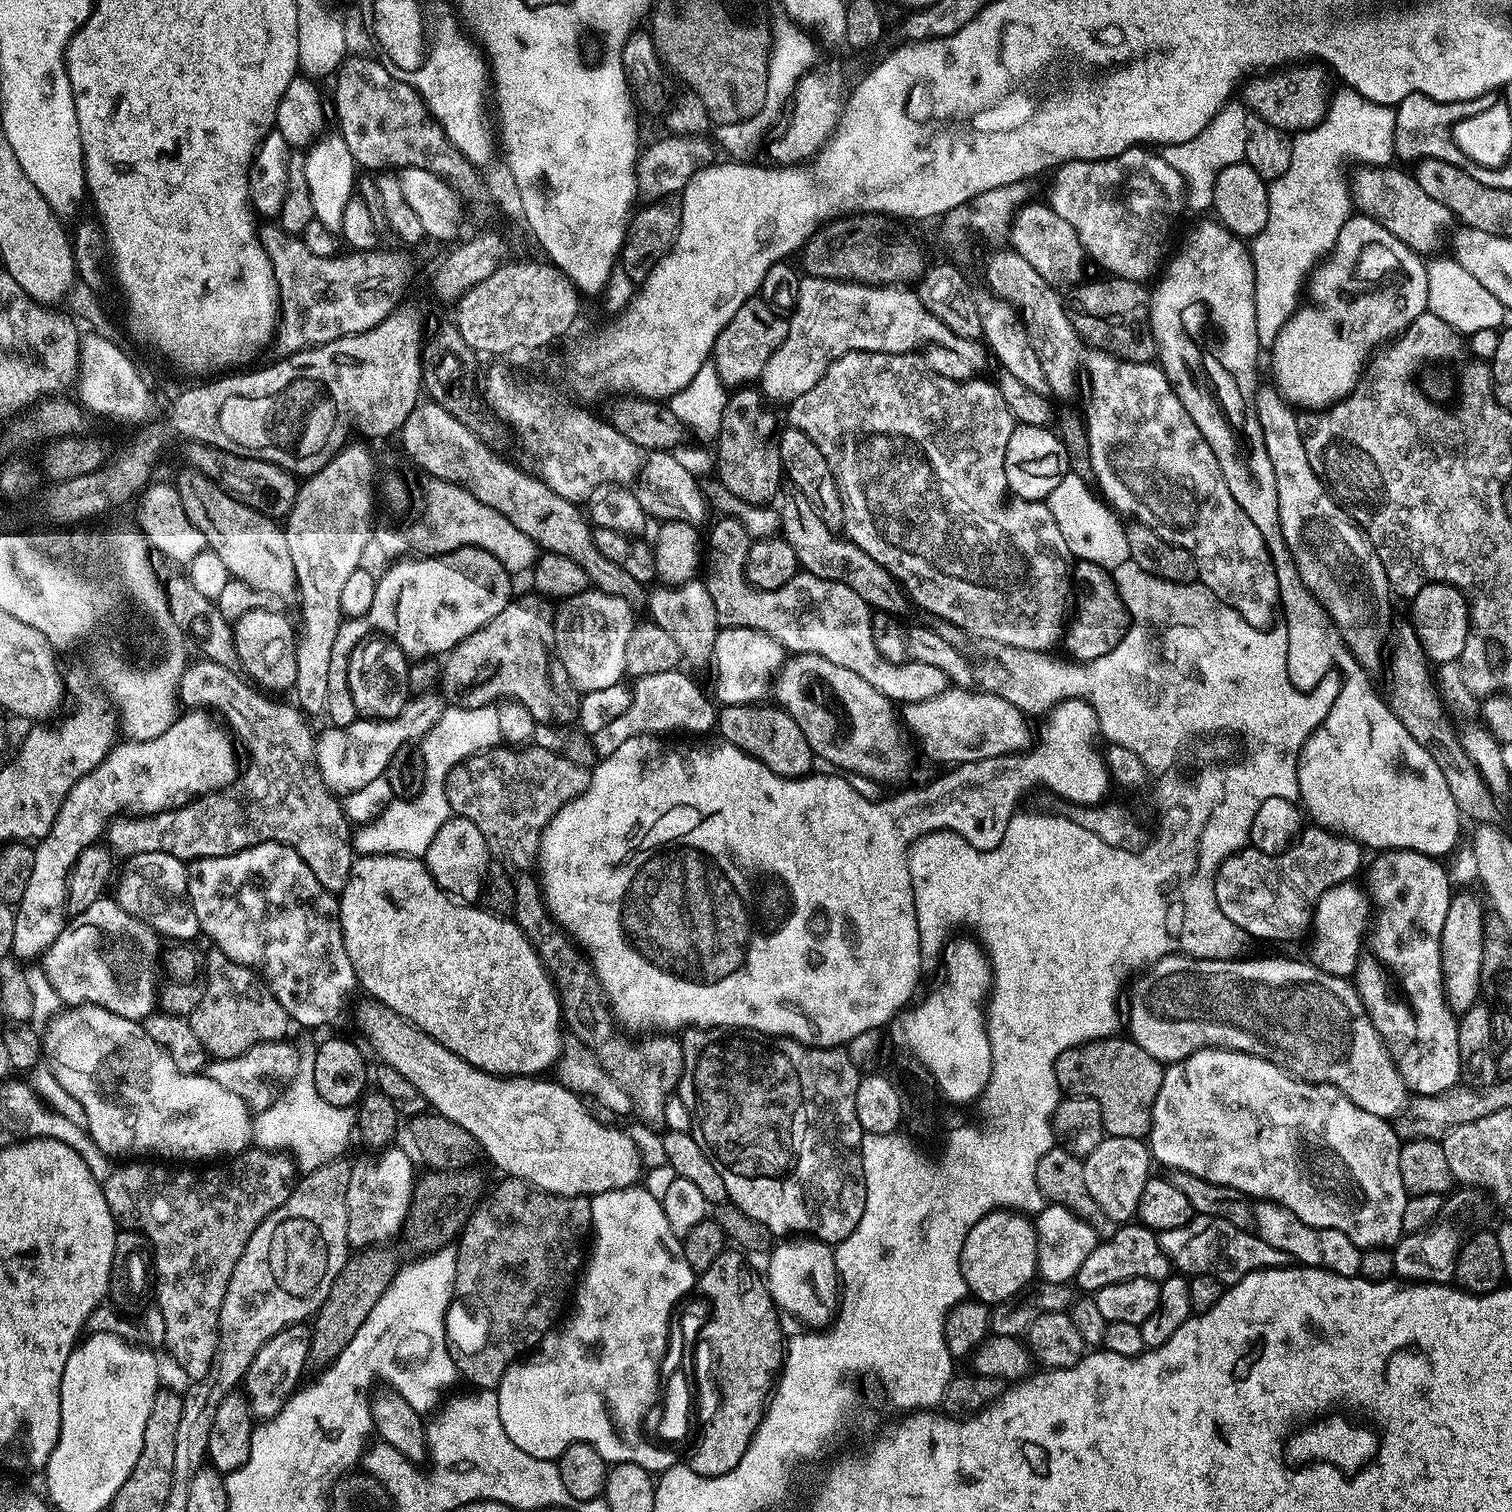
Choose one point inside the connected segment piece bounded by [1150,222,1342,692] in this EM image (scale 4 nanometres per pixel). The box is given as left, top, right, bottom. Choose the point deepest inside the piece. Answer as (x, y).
(1203, 315)

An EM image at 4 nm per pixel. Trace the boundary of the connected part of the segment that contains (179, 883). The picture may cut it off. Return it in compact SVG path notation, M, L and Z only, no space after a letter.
M155 852L127 857L123 864L114 893L123 912L134 914L134 918L149 924L161 937L169 936L172 942L192 942L195 936L201 935L198 914L194 914L188 901L188 864L185 861L174 858L174 854Z

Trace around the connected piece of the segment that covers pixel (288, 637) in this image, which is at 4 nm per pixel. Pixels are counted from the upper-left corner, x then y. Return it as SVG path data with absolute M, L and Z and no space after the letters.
M250 610L231 625L234 646L237 648L239 667L243 675L257 689L268 694L287 693L294 686L294 674L298 674L296 657L297 629L287 620L284 612L270 614L270 610Z

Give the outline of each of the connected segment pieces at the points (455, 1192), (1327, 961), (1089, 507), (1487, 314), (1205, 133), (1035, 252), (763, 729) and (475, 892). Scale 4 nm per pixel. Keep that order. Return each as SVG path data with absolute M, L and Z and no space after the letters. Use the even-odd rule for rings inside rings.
M428 1170L412 1185L412 1201L402 1229L409 1250L416 1252L412 1254L427 1254L449 1247L463 1232L476 1205L485 1195L483 1178L470 1171Z
M1356 882L1339 884L1320 895L1312 915L1310 941L1312 940L1311 963L1331 976L1351 977L1361 959L1360 947L1368 932L1368 915L1374 912L1370 896ZM1360 956L1360 957L1359 957Z
M1069 470L1062 478L1062 482L1054 486L1046 503L1050 514L1054 514L1054 522L1058 522L1058 530L1062 530L1062 538L1068 540L1068 552L1073 557L1076 555L1077 561L1094 562L1111 570L1129 560L1128 534L1125 525L1119 524L1121 521L1117 513L1093 491L1089 481L1085 480L1076 473L1076 470Z
M1440 258L1429 259L1426 264L1428 269L1426 274L1428 311L1438 314L1438 318L1442 318L1442 322L1446 322L1446 326L1450 326L1455 332L1461 334L1471 334L1478 330L1499 329L1505 323L1503 320L1506 316L1502 302L1498 302L1498 298L1494 298L1494 294L1490 294L1490 290L1486 290L1486 286L1482 286L1482 282L1478 282L1478 278L1474 278L1469 272L1462 270L1458 260L1454 258L1449 258L1449 260L1436 259Z
M1230 102L1227 107L1212 119L1210 126L1198 134L1198 138L1190 138L1190 142L1181 144L1171 144L1163 149L1162 155L1178 174L1182 174L1186 189L1186 204L1189 209L1196 212L1204 212L1212 208L1214 198L1214 186L1218 179L1218 174L1228 166L1235 163L1245 162L1246 122L1250 115L1249 109L1240 102Z
M1032 203L1021 204L1011 217L1012 229L1008 232L1009 238L1012 239L1010 248L1022 254L1022 258L1026 258L1026 262L1030 262L1030 266L1034 266L1034 270L1038 270L1038 274L1042 274L1042 278L1046 278L1048 284L1061 286L1060 284L1069 283L1068 285L1071 285L1076 282L1071 280L1078 279L1080 270L1084 264L1086 265L1084 247L1078 242L1078 236L1074 234L1072 227L1062 218L1058 218L1058 214L1054 214L1047 203Z
M775 703L725 704L719 709L715 727L719 739L738 746L747 756L754 756L779 776L799 778L812 772L813 754L800 723Z
M455 814L449 815L442 830L434 834L434 842L430 842L422 859L436 885L448 893L449 897L469 906L479 901L480 885L484 883L484 875L490 863L490 853L486 846L486 838L482 838L482 830L478 830L474 822Z

